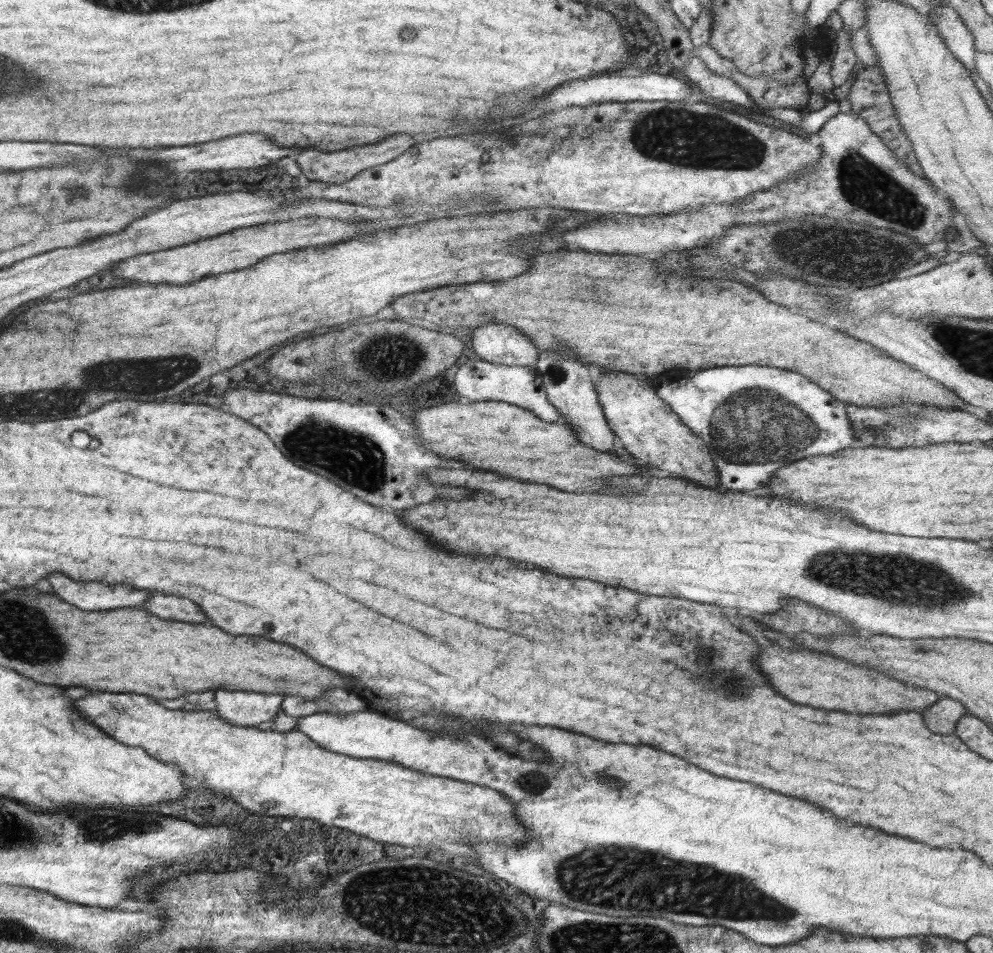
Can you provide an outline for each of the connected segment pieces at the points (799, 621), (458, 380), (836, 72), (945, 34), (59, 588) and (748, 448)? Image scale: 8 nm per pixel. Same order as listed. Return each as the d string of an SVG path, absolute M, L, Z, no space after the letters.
M792 599L776 612L767 614L761 624L764 629L777 630L786 636L797 636L798 630L808 634L832 634L848 632L857 634L856 630L842 622L843 618L834 613L809 605L807 602Z
M475 358L458 368L454 378L456 390L460 396L466 396L472 402L498 401L507 402L533 412L544 422L560 420L558 409L550 404L543 387L542 375L536 366L510 366L509 364L494 364L488 360Z
M841 29L837 30L834 39L837 44L836 52L829 64L830 85L833 88L842 87L849 80L856 62L859 58L855 55L854 49L850 46L852 32Z
M944 5L933 10L933 17L928 17L937 26L948 50L966 67L966 70L974 72L975 40L959 14L953 8Z
M50 574L48 582L64 602L82 610L112 610L112 608L141 608L149 600L148 592L126 584L106 586L100 582L72 582L64 574Z
M722 366L706 370L672 369L656 379L657 395L706 443L724 489L745 491L767 486L778 467L801 458L834 454L854 442L845 403L797 372L773 366Z

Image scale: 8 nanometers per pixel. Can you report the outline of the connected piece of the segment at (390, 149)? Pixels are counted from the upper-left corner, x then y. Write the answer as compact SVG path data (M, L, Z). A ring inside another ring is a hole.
M396 134L396 136L386 136L374 144L364 144L337 151L321 151L314 148L303 148L298 153L297 164L307 178L312 181L331 182L332 184L342 184L360 174L372 166L386 164L394 158L404 154L418 138L410 138L406 134Z

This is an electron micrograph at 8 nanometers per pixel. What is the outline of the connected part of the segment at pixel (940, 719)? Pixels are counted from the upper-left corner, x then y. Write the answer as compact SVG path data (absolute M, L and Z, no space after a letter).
M940 697L933 705L922 710L924 724L936 734L952 734L957 722L966 714L967 708L950 697Z

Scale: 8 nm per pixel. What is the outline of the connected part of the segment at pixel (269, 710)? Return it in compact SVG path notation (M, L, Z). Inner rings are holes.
M215 690L215 700L220 718L238 726L257 727L268 722L281 711L285 696L264 694L262 692L234 692L234 690Z

